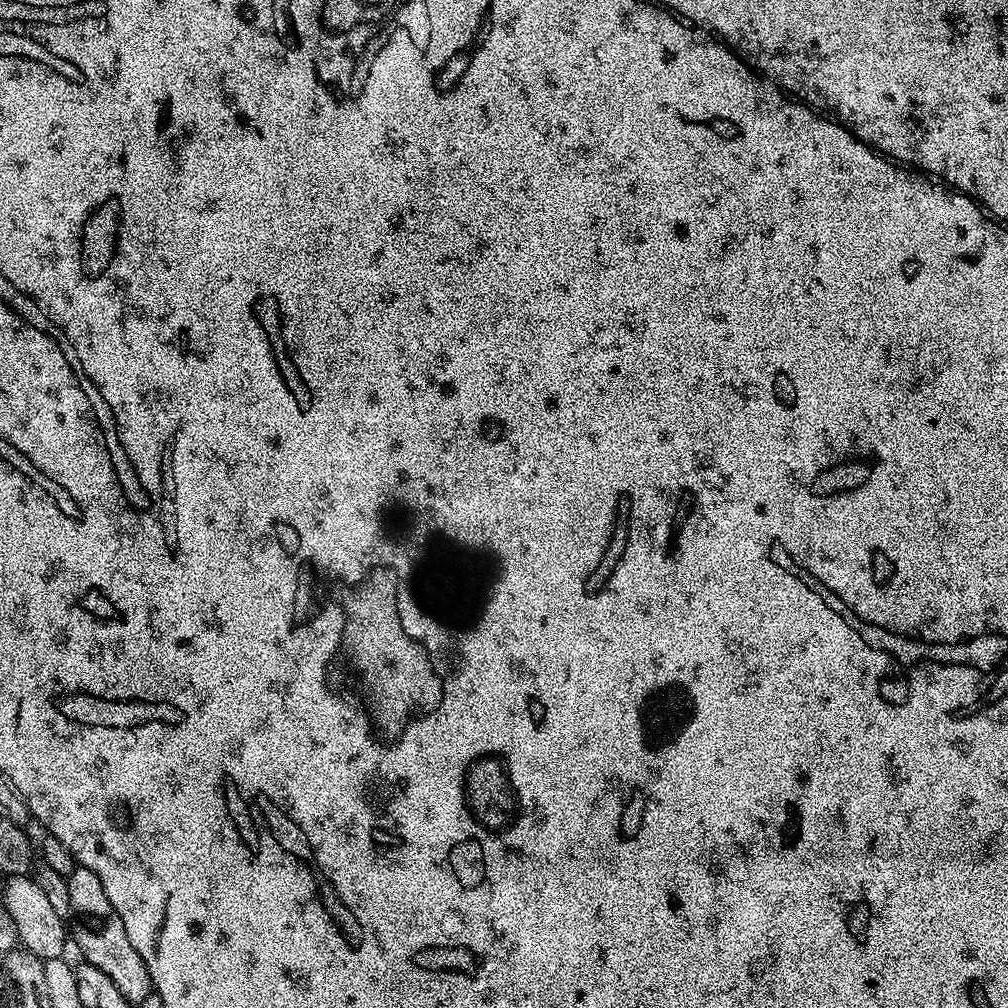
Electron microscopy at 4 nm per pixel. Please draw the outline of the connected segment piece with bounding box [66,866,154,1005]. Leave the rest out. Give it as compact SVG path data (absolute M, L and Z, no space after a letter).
M77 867L66 877L70 890L70 940L76 943L87 963L98 966L114 987L122 993L126 1002L136 1005L154 991L150 970L146 970L146 962L142 962L142 954L134 950L130 937L126 935L126 926L122 926L122 918L114 906L110 906L110 898L106 898L106 890L102 890L102 882L98 882L98 874L94 870Z

